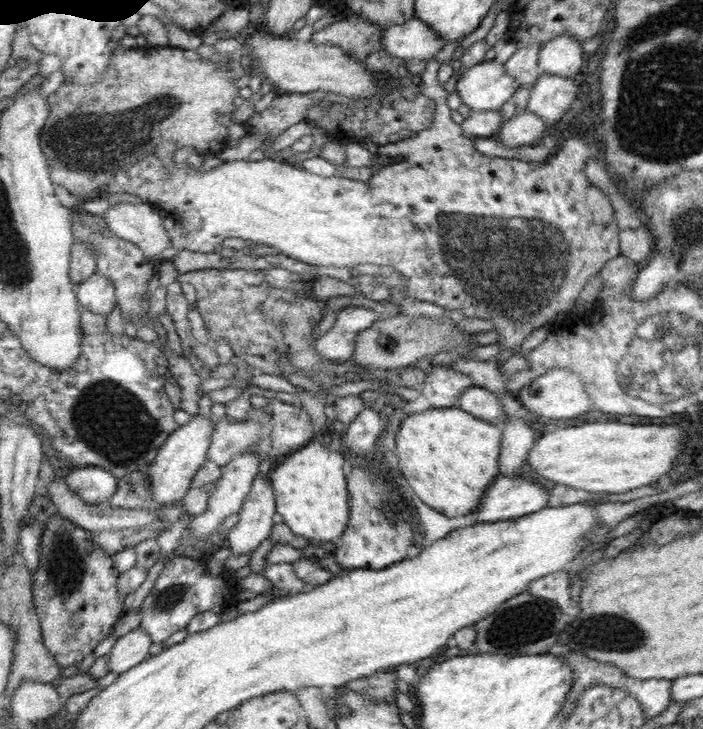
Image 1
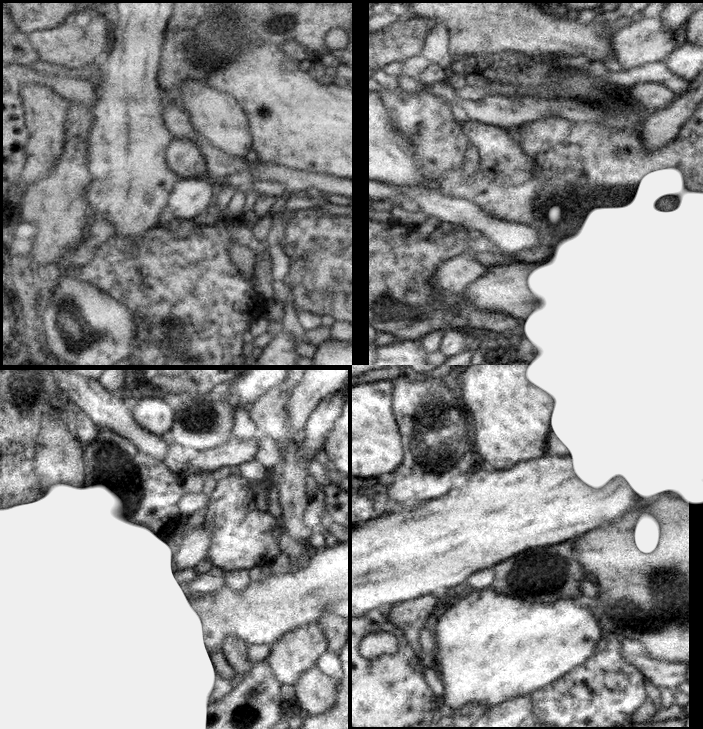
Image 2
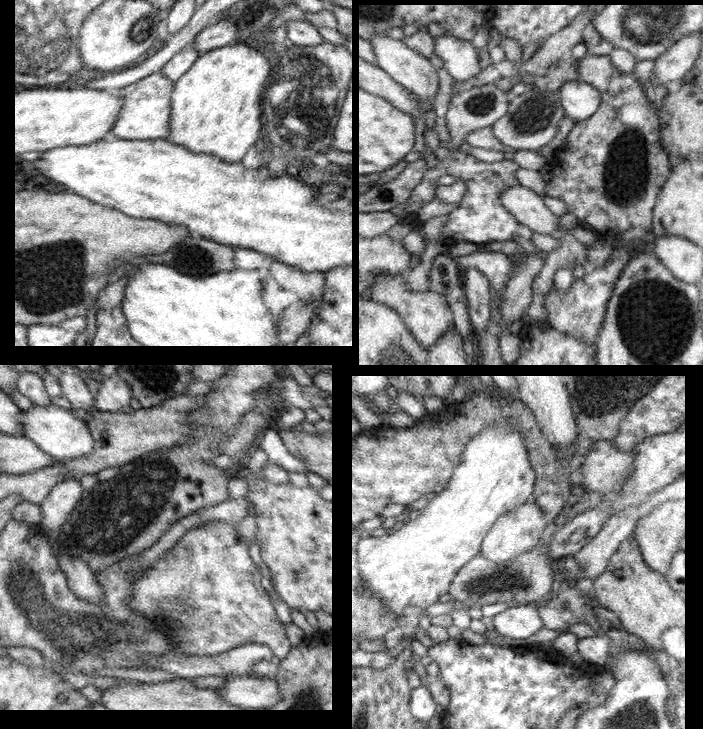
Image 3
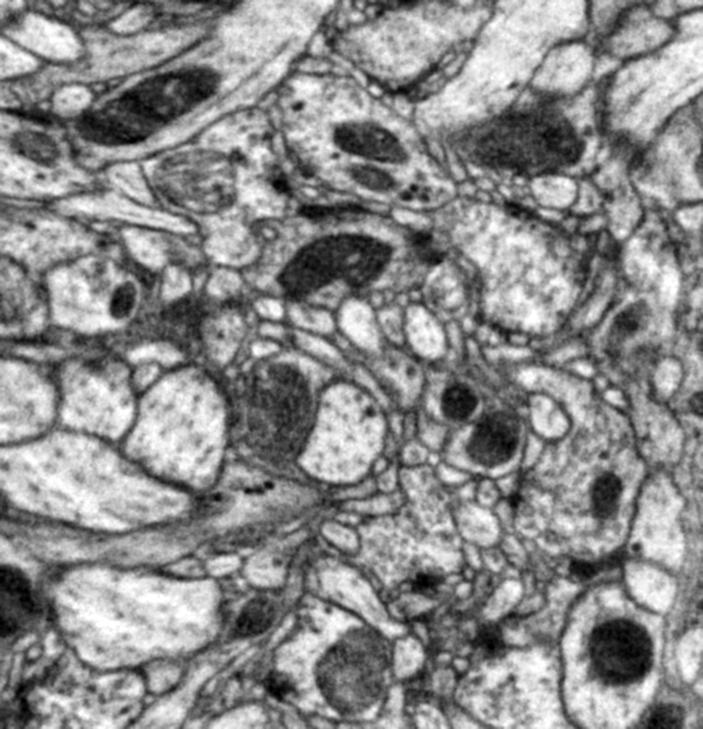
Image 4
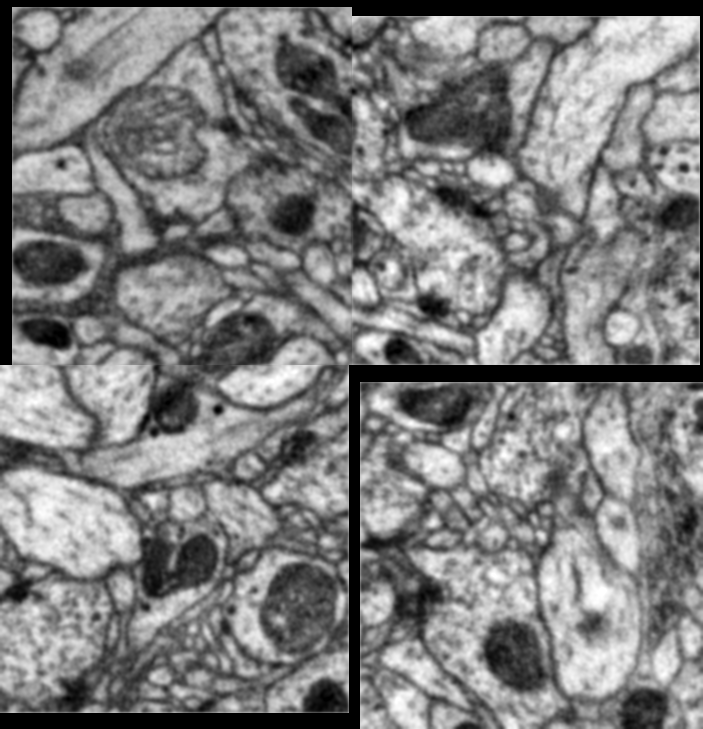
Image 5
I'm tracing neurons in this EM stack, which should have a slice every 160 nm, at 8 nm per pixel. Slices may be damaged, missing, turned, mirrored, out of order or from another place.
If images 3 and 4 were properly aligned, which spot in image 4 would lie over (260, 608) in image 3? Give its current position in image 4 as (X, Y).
(276, 183)

